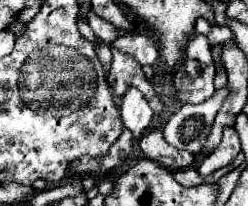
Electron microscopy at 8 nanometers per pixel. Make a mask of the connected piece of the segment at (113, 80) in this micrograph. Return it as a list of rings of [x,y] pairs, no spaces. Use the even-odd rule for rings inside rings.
[[[112,49],[112,55],[114,55],[114,61],[112,61],[112,69],[110,69],[108,81],[110,81],[114,97],[122,97],[122,95],[126,95],[128,87],[136,87],[136,89],[142,91],[142,95],[150,103],[150,107],[154,111],[154,119],[160,119],[164,105],[156,97],[156,93],[152,89],[152,83],[146,81],[142,67],[134,61],[134,57],[124,55],[118,49]]]

